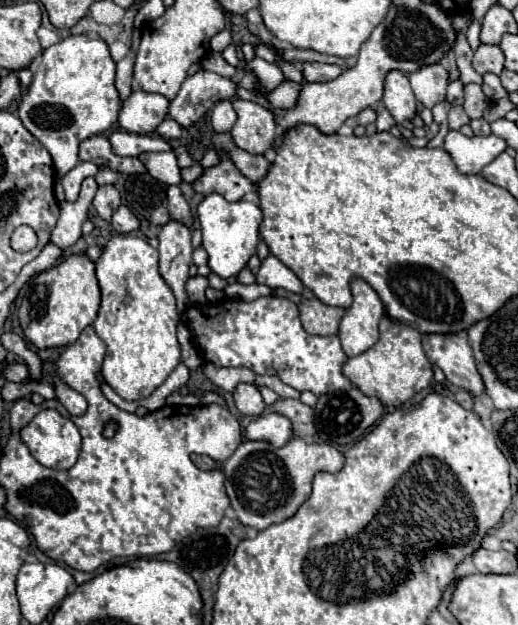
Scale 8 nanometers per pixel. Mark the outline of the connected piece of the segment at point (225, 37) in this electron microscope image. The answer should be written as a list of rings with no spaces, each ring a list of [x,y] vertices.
[[[221,30],[219,34],[215,34],[215,38],[211,38],[211,50],[213,52],[223,52],[229,44],[231,44],[231,34],[227,30]]]

